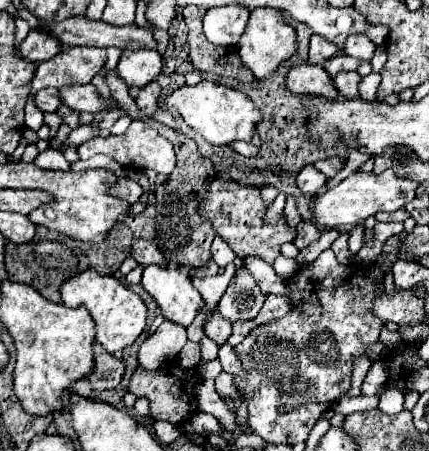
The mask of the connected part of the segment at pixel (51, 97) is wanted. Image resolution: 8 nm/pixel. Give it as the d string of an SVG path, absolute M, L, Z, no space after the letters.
M42 89L40 93L36 93L34 101L36 101L38 109L44 111L44 113L46 113L46 111L48 111L48 113L54 113L54 111L58 111L58 107L62 105L60 95L58 95L58 89Z

